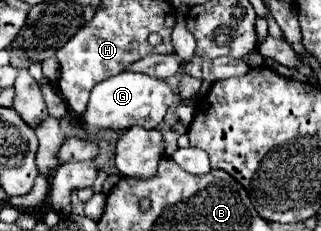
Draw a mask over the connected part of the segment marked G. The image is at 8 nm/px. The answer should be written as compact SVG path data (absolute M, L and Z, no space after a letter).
M121 72L117 76L111 76L103 82L99 82L91 90L91 98L87 104L87 112L83 114L81 122L85 130L99 132L105 128L131 128L131 126L143 126L143 128L157 128L163 122L165 112L169 106L185 102L179 92L173 90L173 86L167 80L159 80L155 76L147 76L143 72Z

